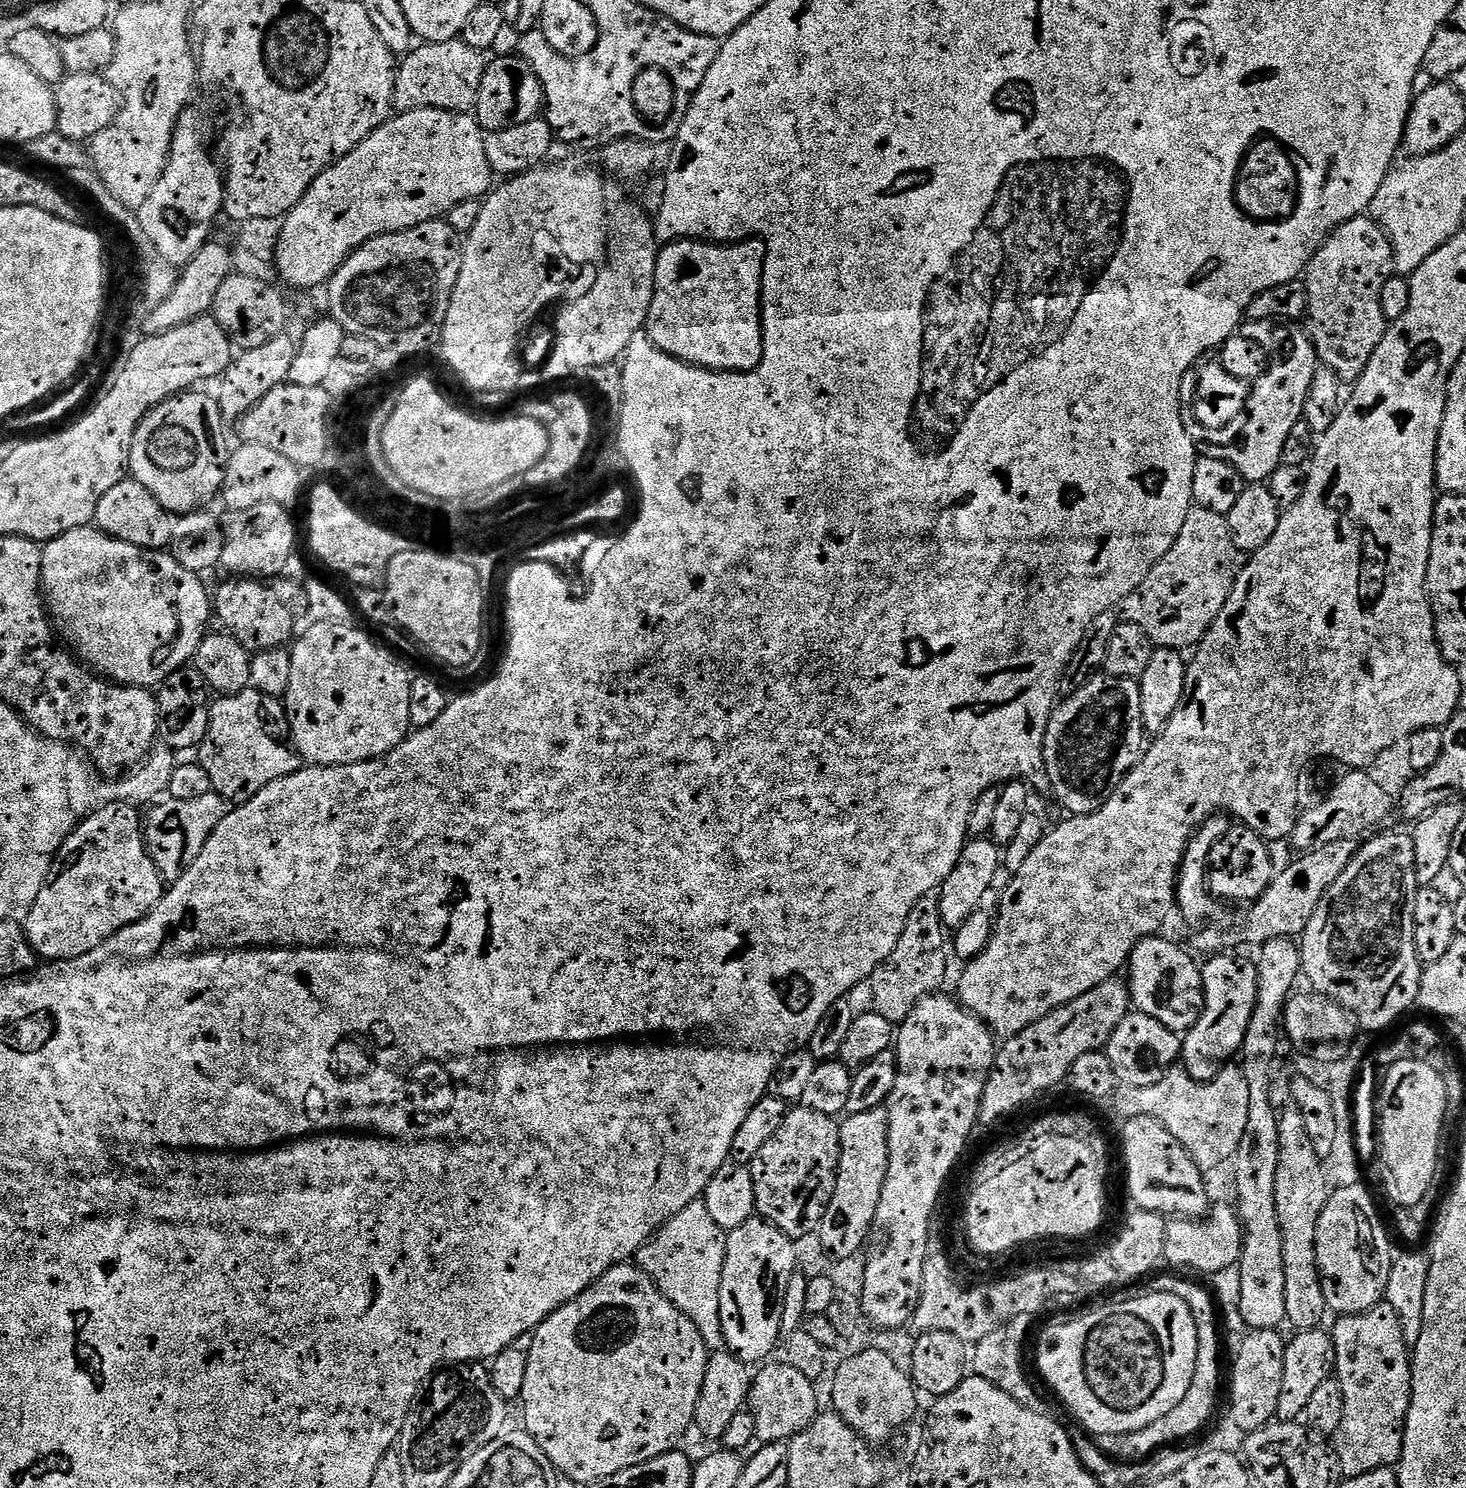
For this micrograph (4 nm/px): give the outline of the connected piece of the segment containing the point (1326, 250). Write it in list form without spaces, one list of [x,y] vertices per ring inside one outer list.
[[[1365,214],[1348,219],[1345,224],[1335,225],[1332,233],[1312,255],[1306,269],[1308,286],[1308,310],[1306,313],[1306,335],[1312,342],[1317,361],[1328,367],[1341,381],[1355,382],[1366,370],[1378,342],[1382,342],[1389,320],[1383,316],[1380,295],[1387,280],[1394,275],[1396,263],[1388,234],[1380,225]]]

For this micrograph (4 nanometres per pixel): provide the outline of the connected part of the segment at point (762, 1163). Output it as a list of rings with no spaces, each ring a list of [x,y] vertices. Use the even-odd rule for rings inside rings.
[[[793,1107],[778,1134],[758,1150],[750,1165],[759,1219],[770,1221],[796,1242],[811,1232],[813,1235],[830,1206],[830,1198],[834,1198],[839,1161],[840,1124],[826,1114]]]

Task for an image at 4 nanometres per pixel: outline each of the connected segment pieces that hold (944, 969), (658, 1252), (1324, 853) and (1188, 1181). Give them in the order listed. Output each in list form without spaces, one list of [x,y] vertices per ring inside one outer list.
[[[935,895],[922,898],[918,906],[910,910],[910,918],[906,918],[906,930],[902,930],[902,938],[898,938],[894,954],[890,954],[886,962],[882,962],[865,980],[858,982],[858,986],[849,990],[847,999],[850,1010],[856,1016],[878,1014],[886,1018],[886,1022],[899,1026],[922,998],[933,995],[939,989],[936,987],[948,972],[950,948],[946,940],[944,944],[944,935],[946,929],[939,899]]]
[[[698,1199],[667,1220],[634,1257],[636,1267],[654,1281],[674,1307],[682,1310],[682,1314],[698,1326],[698,1334],[702,1334],[709,1353],[722,1352],[726,1348],[722,1334],[720,1287],[727,1241],[724,1229],[710,1218],[710,1210],[706,1210],[703,1199]]]
[[[1339,840],[1297,855],[1293,864],[1286,865],[1284,869],[1281,867],[1275,873],[1266,891],[1248,908],[1252,909],[1245,914],[1237,932],[1231,932],[1228,928],[1201,927],[1197,931],[1200,933],[1190,943],[1191,951],[1201,957],[1211,958],[1225,950],[1235,949],[1232,948],[1235,944],[1259,946],[1274,938],[1299,937],[1306,930],[1310,918],[1314,918],[1314,910],[1318,910],[1318,902],[1322,902],[1326,890],[1338,882],[1342,870],[1346,870],[1346,866],[1350,866],[1356,857],[1357,847],[1356,840]]]
[[[1130,1116],[1124,1123],[1124,1168],[1128,1171],[1128,1196],[1141,1212],[1156,1212],[1165,1218],[1204,1218],[1209,1215],[1208,1188],[1204,1185],[1205,1173],[1186,1154],[1182,1142],[1149,1116]]]

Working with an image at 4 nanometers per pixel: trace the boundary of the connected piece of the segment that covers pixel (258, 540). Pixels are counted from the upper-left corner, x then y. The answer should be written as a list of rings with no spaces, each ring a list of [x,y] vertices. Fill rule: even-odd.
[[[282,504],[250,506],[250,510],[228,512],[223,517],[224,545],[221,565],[240,578],[271,578],[288,567],[296,548],[296,524]]]

